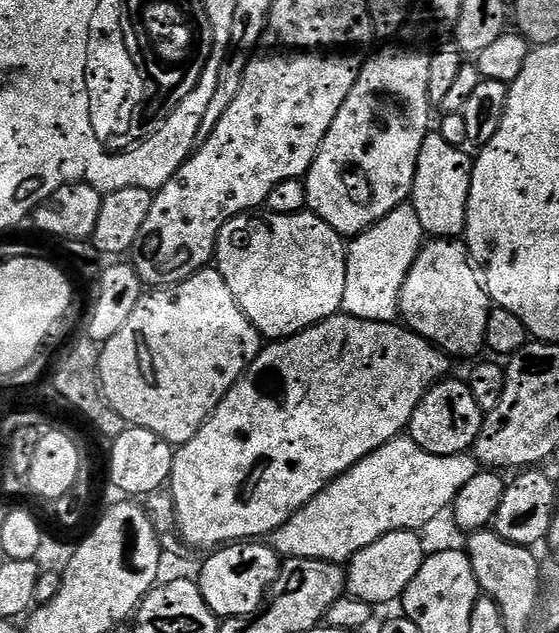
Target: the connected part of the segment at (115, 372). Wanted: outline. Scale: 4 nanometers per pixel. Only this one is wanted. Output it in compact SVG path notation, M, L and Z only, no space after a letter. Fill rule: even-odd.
M208 267L176 285L144 292L125 327L121 327L113 339L102 342L99 381L107 401L126 419L128 426L153 431L173 447L178 447L197 435L221 399L225 399L227 392L246 373L260 348L259 332L241 311L237 299L233 299L229 283L225 283L218 268Z

